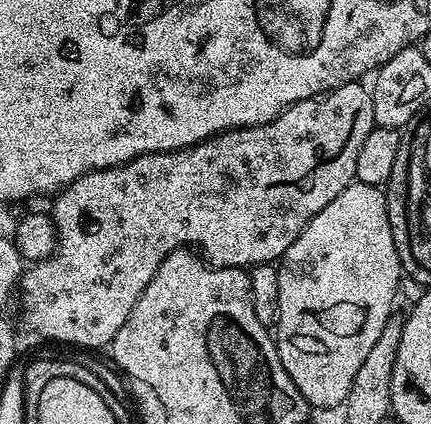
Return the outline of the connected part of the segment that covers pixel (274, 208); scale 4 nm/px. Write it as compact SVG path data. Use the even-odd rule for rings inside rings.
M361 82L344 84L334 88L332 92L292 104L277 113L273 120L266 124L256 124L254 128L233 128L229 132L221 132L209 140L193 144L189 148L179 148L175 152L148 152L127 161L126 164L104 168L98 172L88 172L62 188L52 197L51 219L53 229L57 232L57 246L52 256L26 267L19 281L19 300L21 296L21 312L25 315L26 326L49 340L58 340L61 344L78 344L81 348L101 348L105 344L106 347L112 345L115 334L119 334L119 326L123 326L123 322L129 320L135 302L139 302L143 290L151 282L151 278L155 278L155 270L159 270L167 254L190 248L196 250L201 259L212 268L248 269L250 266L280 261L281 255L288 250L291 242L295 242L295 238L303 234L311 218L315 218L315 214L319 214L323 206L335 202L335 198L339 198L339 194L343 194L343 190L347 190L347 186L357 179L355 161L359 158L359 150L363 147L367 134L375 126L373 93L363 85Z

